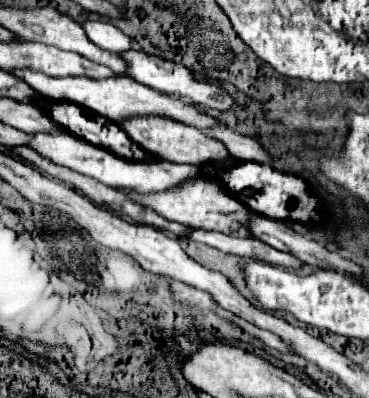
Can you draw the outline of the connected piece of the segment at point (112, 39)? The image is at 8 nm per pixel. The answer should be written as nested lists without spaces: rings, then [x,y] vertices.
[[[84,21],[82,29],[86,31],[88,39],[98,45],[100,49],[120,53],[130,49],[130,37],[124,35],[118,27],[112,23],[102,23],[102,21]]]

